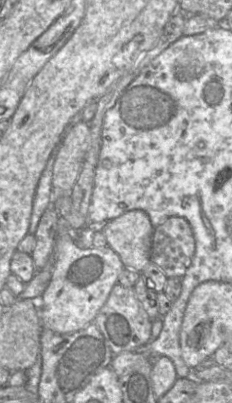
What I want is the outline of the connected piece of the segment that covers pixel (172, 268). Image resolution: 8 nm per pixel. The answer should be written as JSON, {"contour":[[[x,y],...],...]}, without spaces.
{"contour":[[[169,217],[154,227],[150,260],[160,267],[168,278],[182,278],[195,251],[194,230],[185,218]]]}

